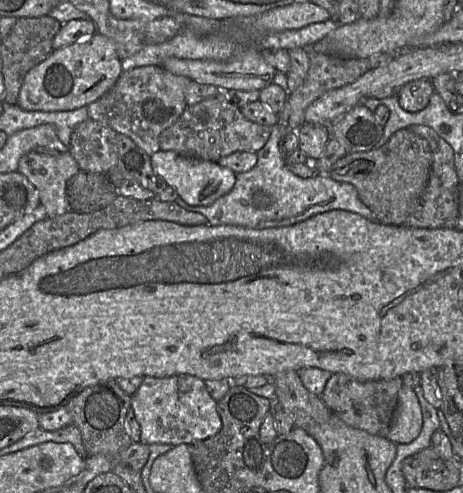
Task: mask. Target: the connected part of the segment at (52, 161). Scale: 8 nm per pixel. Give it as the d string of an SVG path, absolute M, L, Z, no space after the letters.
M31 151L20 158L17 171L38 190L47 217L56 217L69 211L66 186L79 169L70 152L46 154Z

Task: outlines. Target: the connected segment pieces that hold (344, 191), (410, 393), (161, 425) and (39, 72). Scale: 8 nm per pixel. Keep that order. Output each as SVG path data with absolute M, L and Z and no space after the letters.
M280 126L271 127L267 143L257 152L257 163L249 171L236 174L232 190L210 206L191 206L191 212L205 216L210 226L232 225L245 228L286 227L330 210L356 213L370 221L376 217L360 200L356 188L347 182L333 180L328 174L302 178L291 172L285 161Z
M402 385L387 438L395 444L409 444L422 429L422 411L415 391Z
M193 375L144 377L141 386L130 397L131 409L141 428L139 442L143 444L190 445L214 436L222 427L217 401L207 391L205 381Z
M98 32L53 50L25 76L17 105L27 111L68 111L88 106L109 91L122 74L122 60L113 41Z

